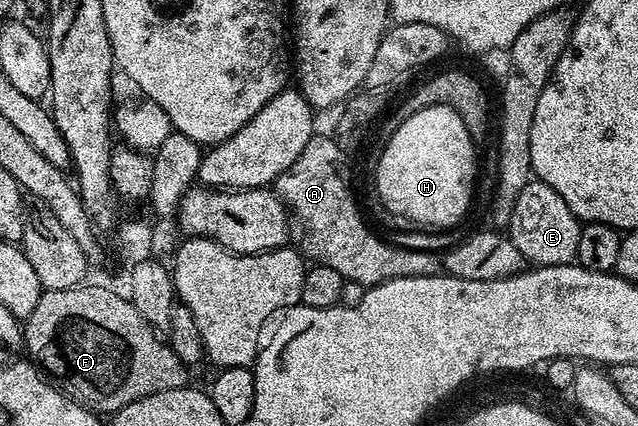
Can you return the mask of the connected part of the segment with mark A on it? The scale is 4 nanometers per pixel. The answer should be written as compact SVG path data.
M311 137L305 152L301 152L294 164L273 183L273 189L283 205L296 219L299 217L307 229L306 253L311 253L318 265L337 268L344 279L356 281L366 288L394 278L440 273L441 258L438 253L410 250L407 246L390 246L367 227L342 172L335 170L343 156L345 158L344 151L334 137L319 137Z

